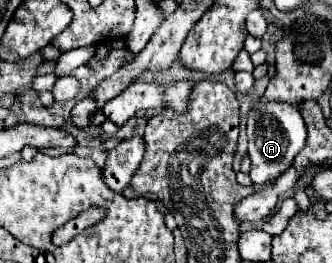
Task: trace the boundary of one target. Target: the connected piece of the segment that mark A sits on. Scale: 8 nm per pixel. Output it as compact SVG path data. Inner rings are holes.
M255 100L247 118L247 138L249 138L249 158L251 158L251 180L255 186L265 186L273 182L283 170L293 164L293 158L305 146L307 128L299 110L287 102L265 102ZM263 118L271 120L263 120ZM269 122L269 124L265 124ZM273 122L273 124L271 124Z

